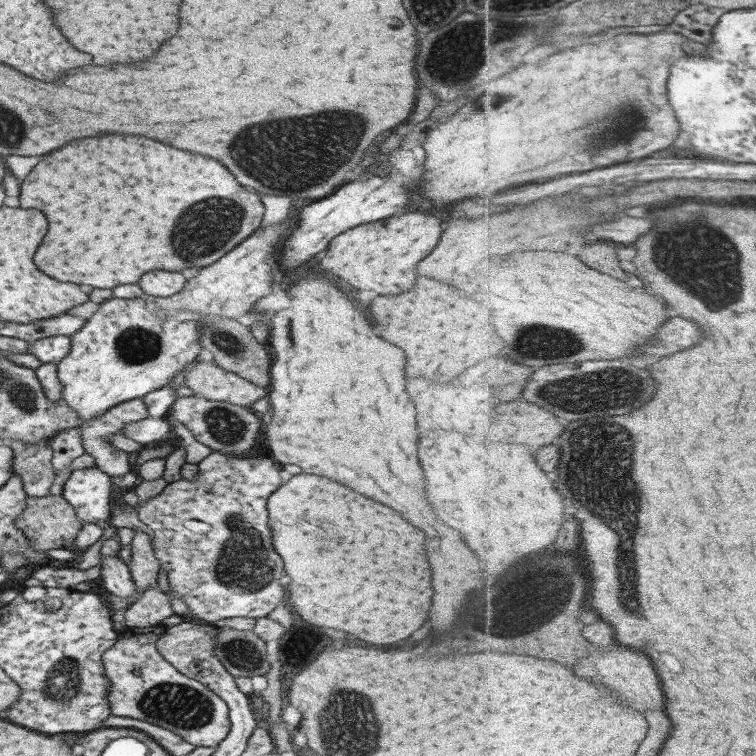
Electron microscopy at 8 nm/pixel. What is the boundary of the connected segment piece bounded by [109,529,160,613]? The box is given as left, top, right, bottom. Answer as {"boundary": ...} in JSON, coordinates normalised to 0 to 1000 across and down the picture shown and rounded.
{"boundary":[[[177,701],[172,722],[173,741],[167,746],[171,753],[171,762],[177,772],[180,784],[172,791],[160,794],[149,791],[144,795],[147,799],[147,811],[152,807],[167,806],[176,795],[181,794],[196,778],[206,778],[208,753],[212,750],[209,741],[204,737],[202,726],[197,713],[188,702]]]}

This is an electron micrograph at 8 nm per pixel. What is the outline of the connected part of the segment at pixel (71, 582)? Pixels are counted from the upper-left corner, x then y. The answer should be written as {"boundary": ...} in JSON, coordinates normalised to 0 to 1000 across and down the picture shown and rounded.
{"boundary":[[[128,746],[118,753],[106,754],[93,750],[78,753],[57,747],[41,751],[37,762],[52,767],[57,776],[104,778],[115,769],[132,765],[132,749]]]}

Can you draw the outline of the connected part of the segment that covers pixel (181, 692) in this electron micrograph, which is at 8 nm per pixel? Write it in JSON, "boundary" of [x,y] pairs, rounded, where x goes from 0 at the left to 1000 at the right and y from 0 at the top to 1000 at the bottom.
{"boundary":[[[208,825],[194,833],[159,839],[149,854],[136,862],[134,878],[147,903],[140,921],[146,944],[206,958],[258,988],[284,988],[304,964],[302,934],[276,910],[242,894],[208,864],[205,849],[216,832],[213,825]]]}

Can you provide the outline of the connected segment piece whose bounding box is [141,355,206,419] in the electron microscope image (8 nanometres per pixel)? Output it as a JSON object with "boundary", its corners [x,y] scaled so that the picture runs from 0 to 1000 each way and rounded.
{"boundary":[[[272,470],[262,471],[253,481],[249,481],[243,489],[235,492],[228,500],[224,508],[216,513],[205,516],[188,524],[188,530],[192,536],[194,552],[200,554],[212,554],[222,549],[228,532],[233,528],[229,522],[229,516],[237,511],[243,511],[243,492],[251,488],[258,480],[272,474]]]}

